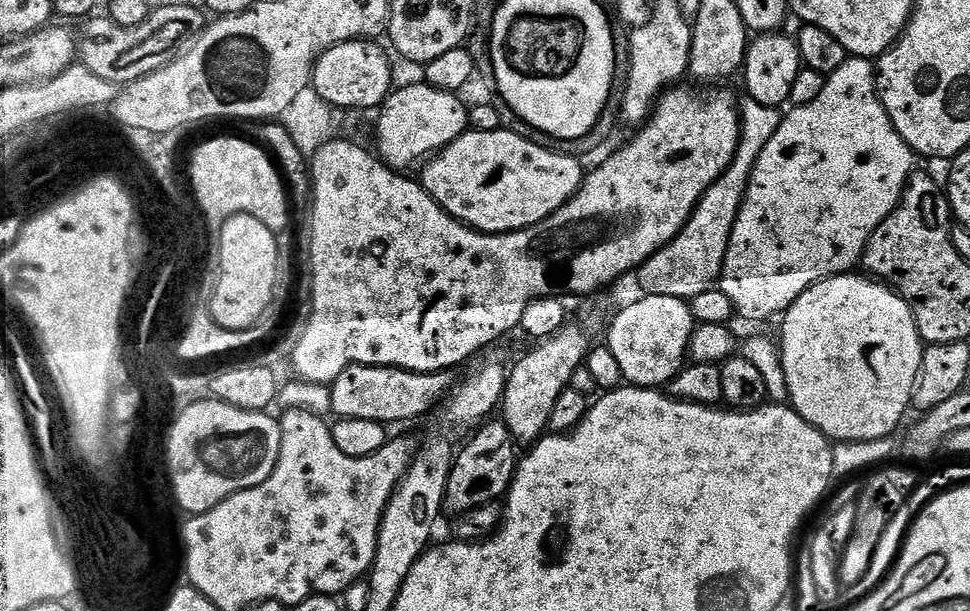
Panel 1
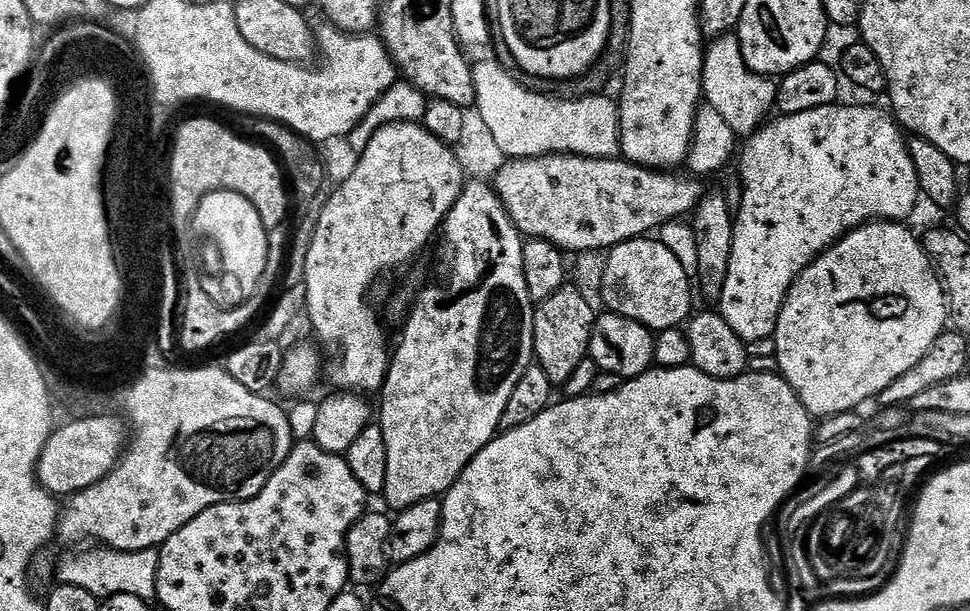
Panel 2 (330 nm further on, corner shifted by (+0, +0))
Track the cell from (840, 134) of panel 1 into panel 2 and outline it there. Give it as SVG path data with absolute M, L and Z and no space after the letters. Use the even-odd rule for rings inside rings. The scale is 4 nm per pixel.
M837 102L777 115L777 120L769 119L745 139L749 140L738 152L744 197L740 200L740 209L734 212L729 266L718 291L719 314L741 340L765 341L775 333L784 297L800 269L835 244L847 228L875 218L904 222L915 210L916 199L919 201L922 193L908 153L908 140L901 125L885 112L880 108Z

